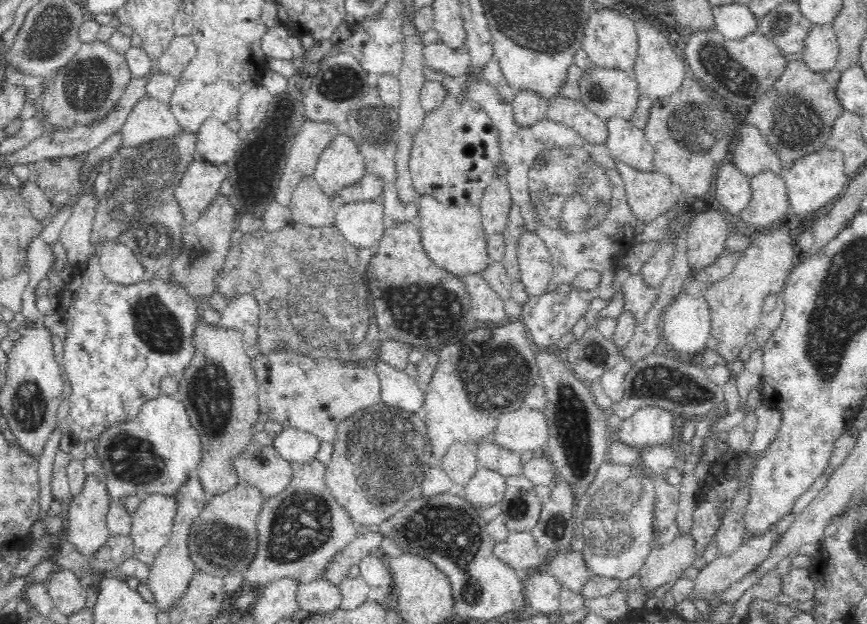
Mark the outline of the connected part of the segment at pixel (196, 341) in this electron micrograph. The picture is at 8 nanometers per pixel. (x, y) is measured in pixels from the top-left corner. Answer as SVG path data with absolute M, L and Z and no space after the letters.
M200 319L192 335L193 355L178 379L178 399L184 403L192 424L200 430L204 448L198 477L209 495L224 492L241 481L230 459L254 441L252 430L259 416L258 385L251 365L251 349L243 334L221 324L212 326Z

